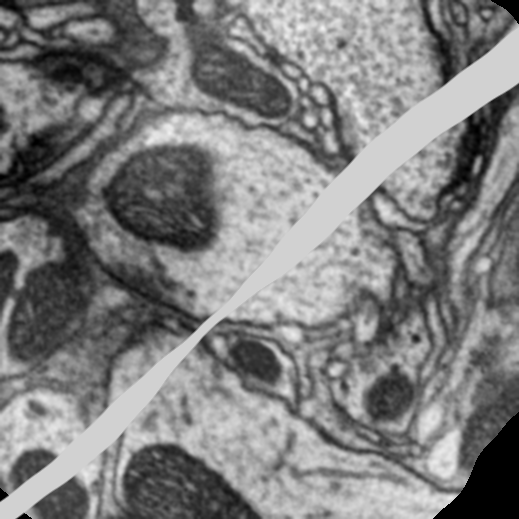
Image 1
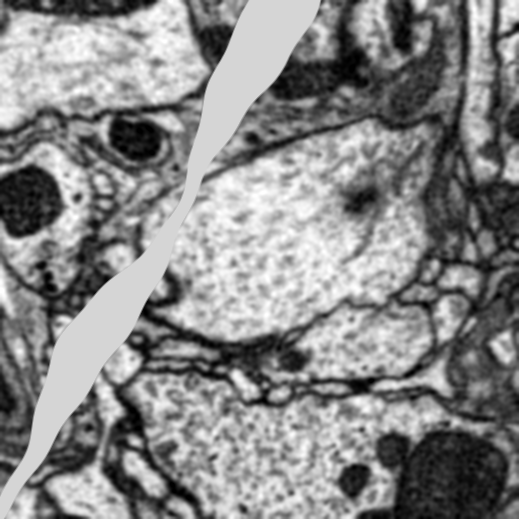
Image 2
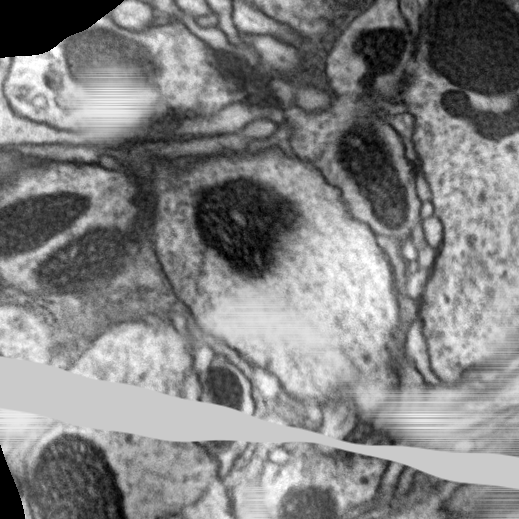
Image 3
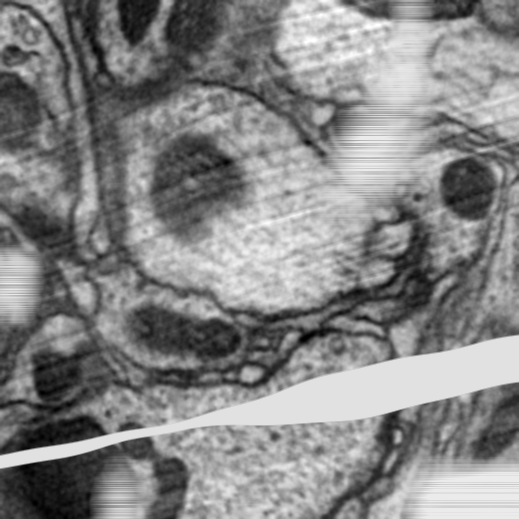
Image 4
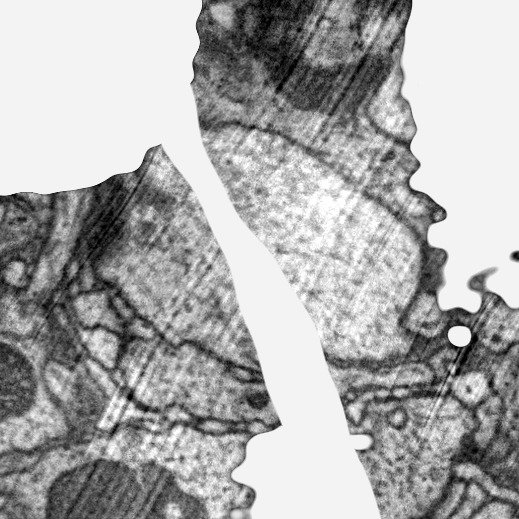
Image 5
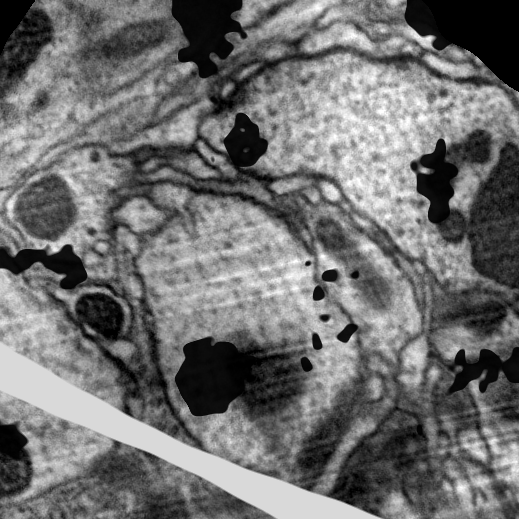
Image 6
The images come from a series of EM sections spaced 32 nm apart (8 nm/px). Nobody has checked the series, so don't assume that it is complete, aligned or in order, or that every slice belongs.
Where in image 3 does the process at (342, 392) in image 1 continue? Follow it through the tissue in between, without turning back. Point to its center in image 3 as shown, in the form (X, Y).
(308, 499)

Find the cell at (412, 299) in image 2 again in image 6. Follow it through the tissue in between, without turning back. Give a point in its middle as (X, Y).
(375, 363)

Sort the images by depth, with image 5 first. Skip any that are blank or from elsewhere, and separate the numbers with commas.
5, 2, 6, 4, 3, 1

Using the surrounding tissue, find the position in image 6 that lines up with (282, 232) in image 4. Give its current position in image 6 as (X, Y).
(222, 282)

